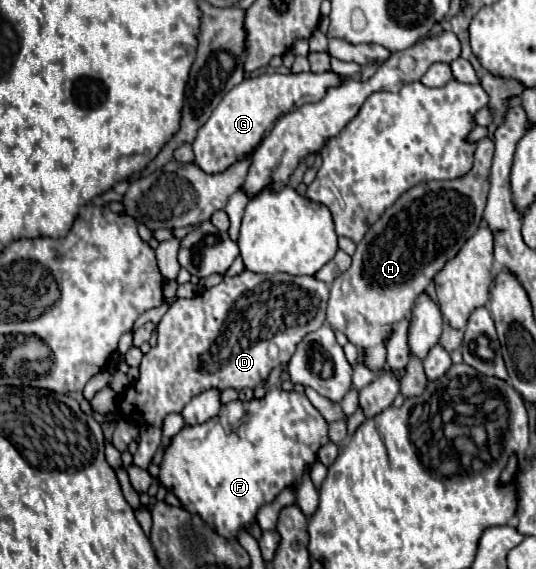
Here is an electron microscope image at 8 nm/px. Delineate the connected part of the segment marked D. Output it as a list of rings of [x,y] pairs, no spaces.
[[[244,270],[240,276],[224,276],[224,280],[210,288],[210,290],[204,290],[200,294],[196,294],[192,300],[186,300],[186,298],[178,298],[170,308],[168,312],[162,316],[162,320],[158,322],[158,344],[156,348],[152,348],[148,354],[144,354],[142,358],[142,364],[140,364],[140,378],[138,382],[134,382],[132,386],[128,386],[128,390],[124,392],[124,396],[120,398],[120,412],[126,420],[132,420],[136,424],[152,424],[152,426],[162,426],[162,420],[166,414],[170,412],[182,412],[182,408],[190,402],[190,398],[194,398],[200,390],[208,390],[208,388],[218,388],[218,390],[224,390],[224,388],[236,388],[236,390],[242,390],[242,388],[254,388],[258,384],[258,380],[262,378],[268,378],[268,374],[278,367],[278,364],[282,362],[288,362],[292,358],[292,354],[296,352],[296,346],[298,342],[310,334],[310,332],[316,332],[324,322],[326,322],[326,302],[328,302],[328,286],[314,278],[314,276],[290,276],[290,274],[256,274],[256,272],[250,272],[250,270]]]

